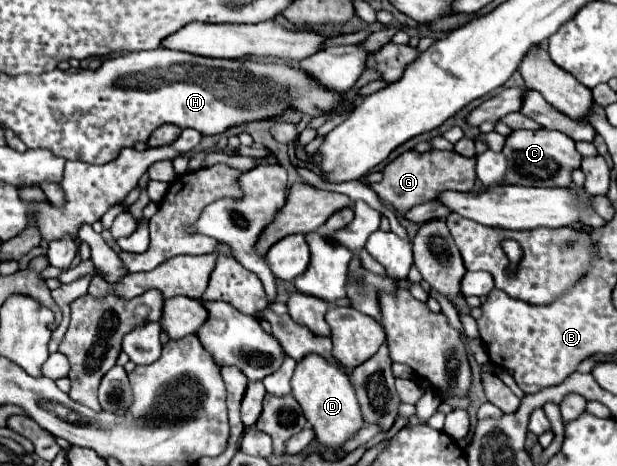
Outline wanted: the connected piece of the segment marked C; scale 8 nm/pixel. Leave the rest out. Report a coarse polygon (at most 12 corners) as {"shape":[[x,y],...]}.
{"shape":[[512,131],[504,183],[568,187],[582,159],[568,135]]}

